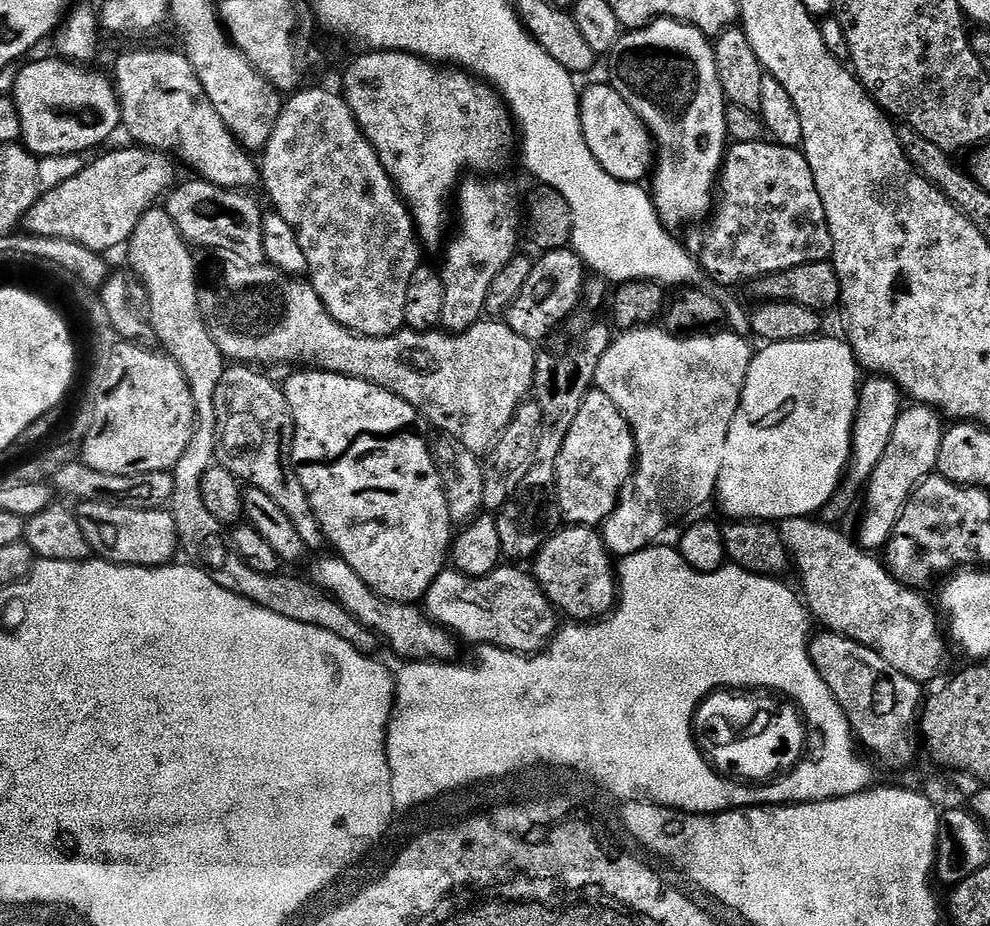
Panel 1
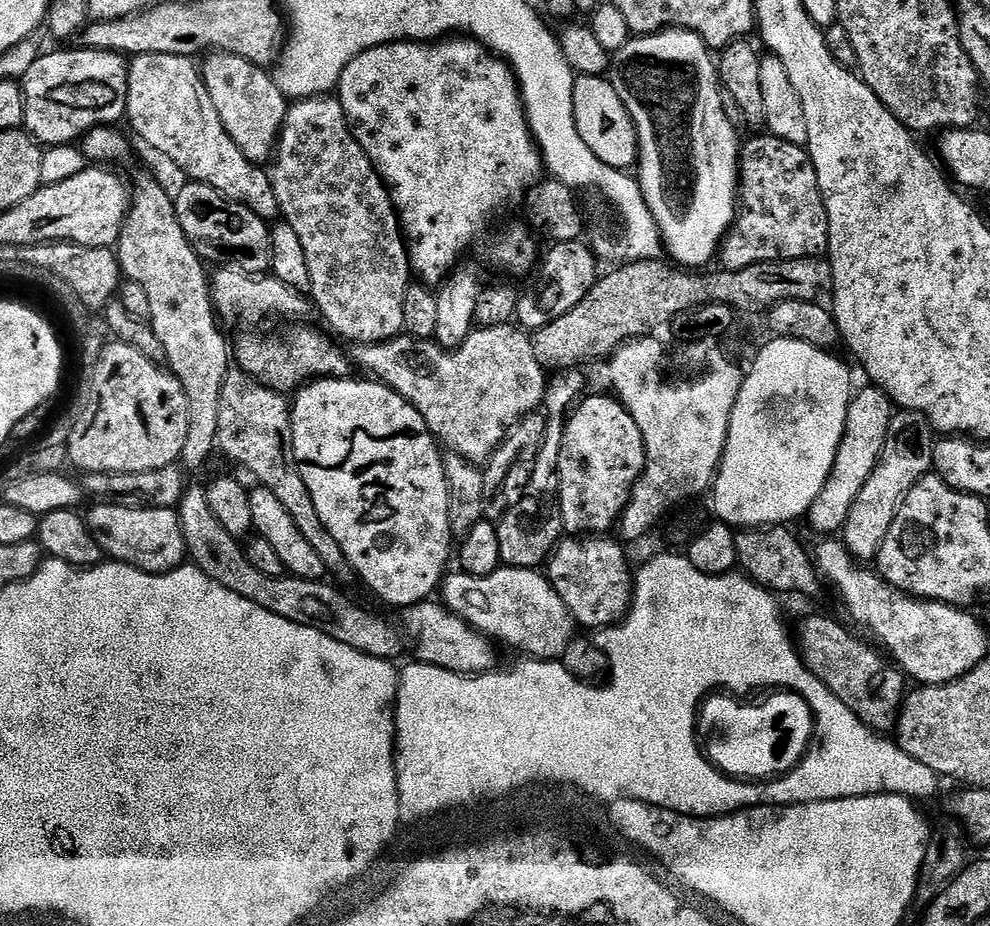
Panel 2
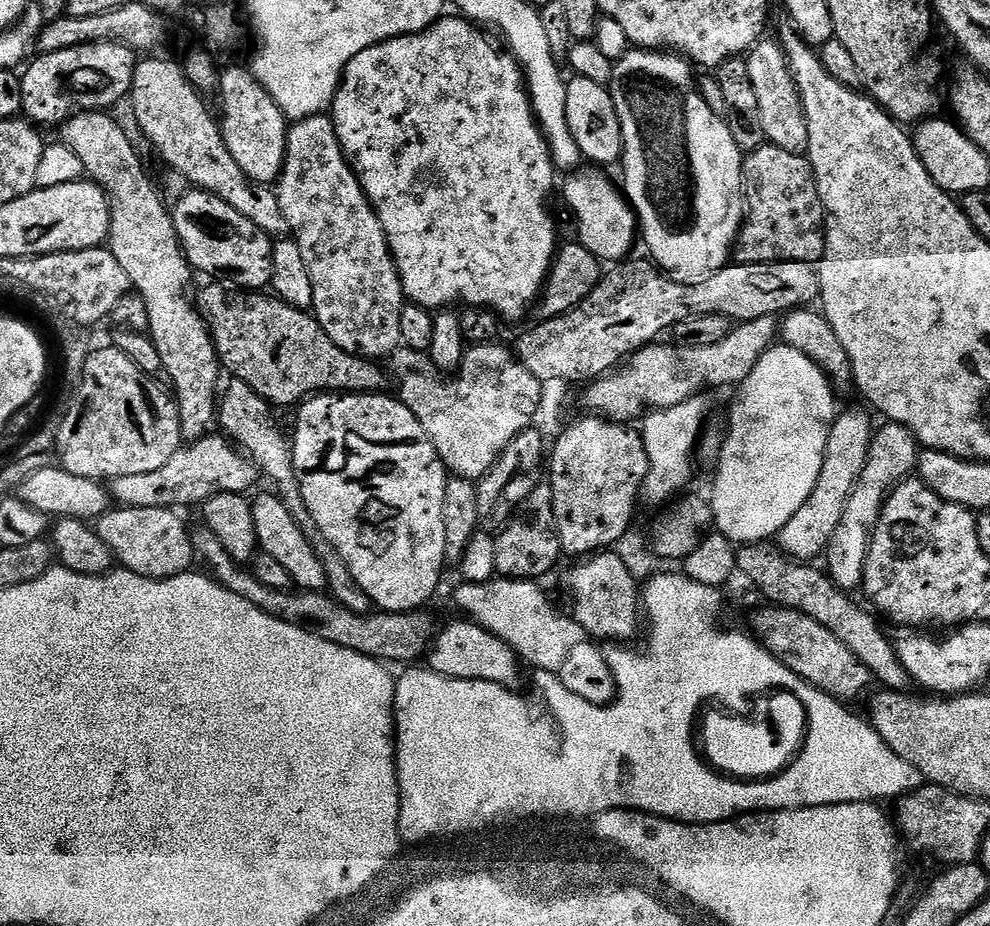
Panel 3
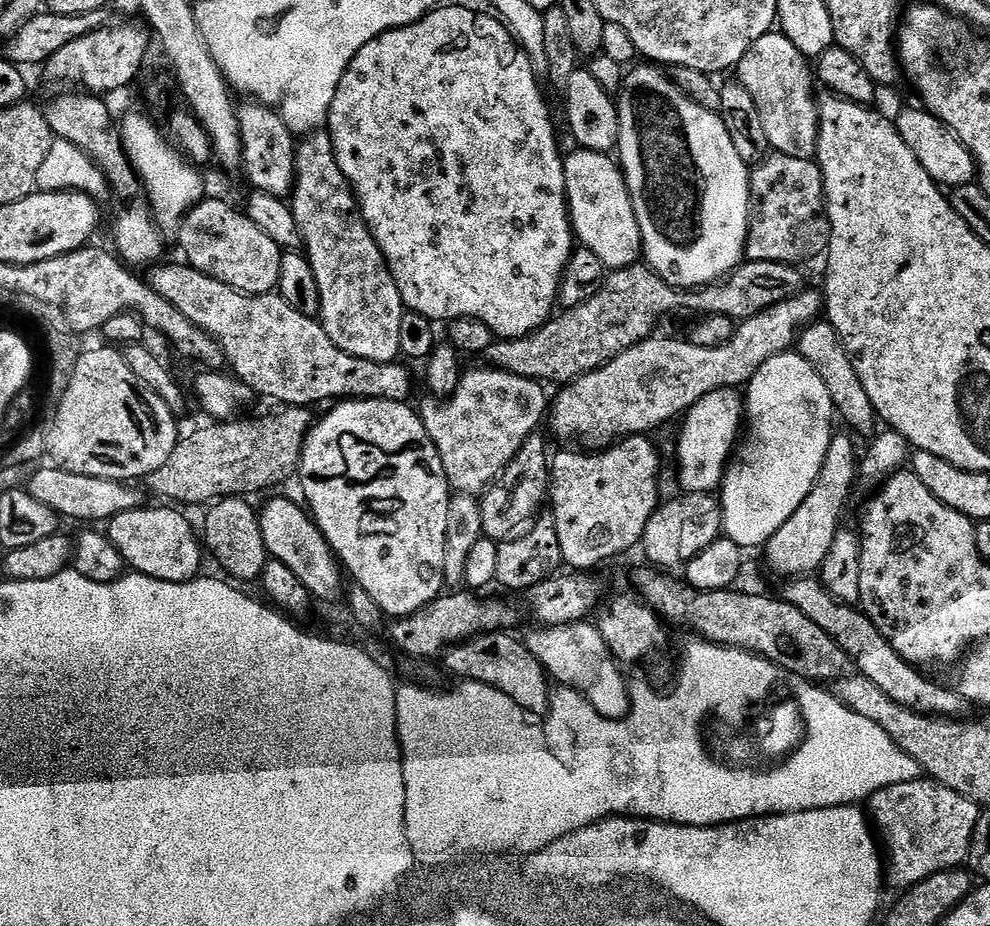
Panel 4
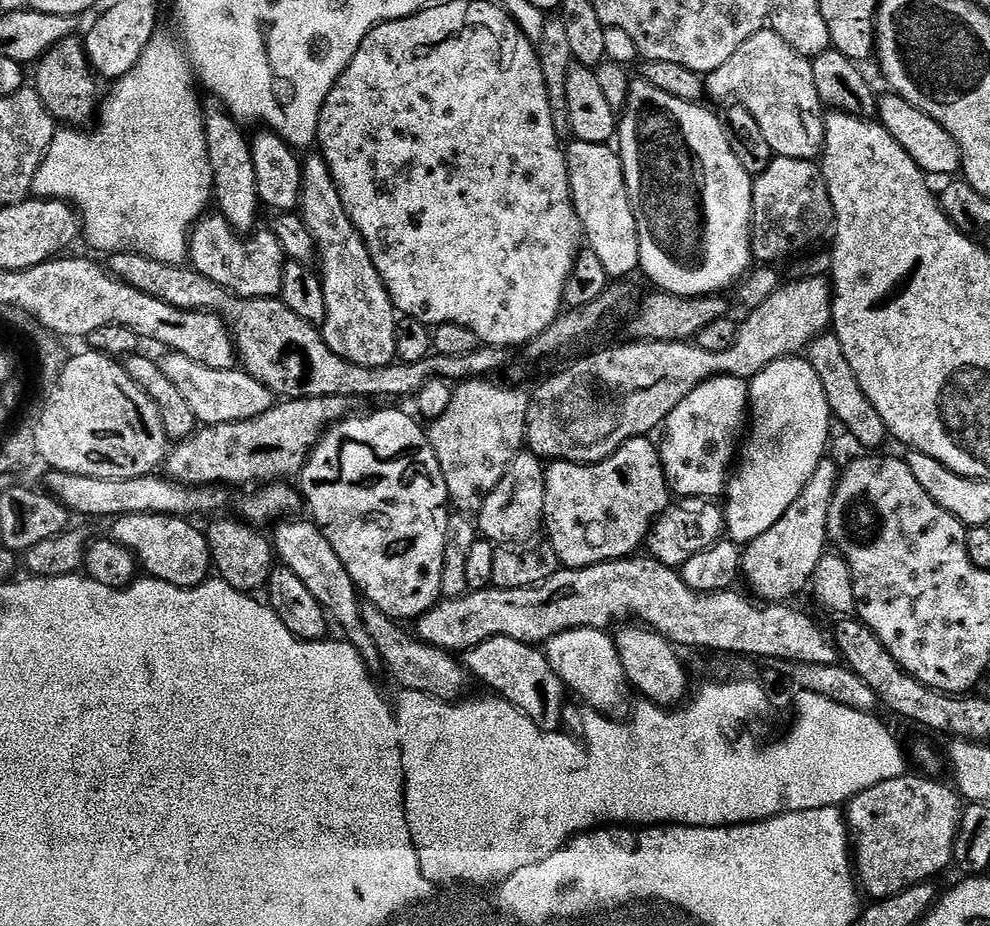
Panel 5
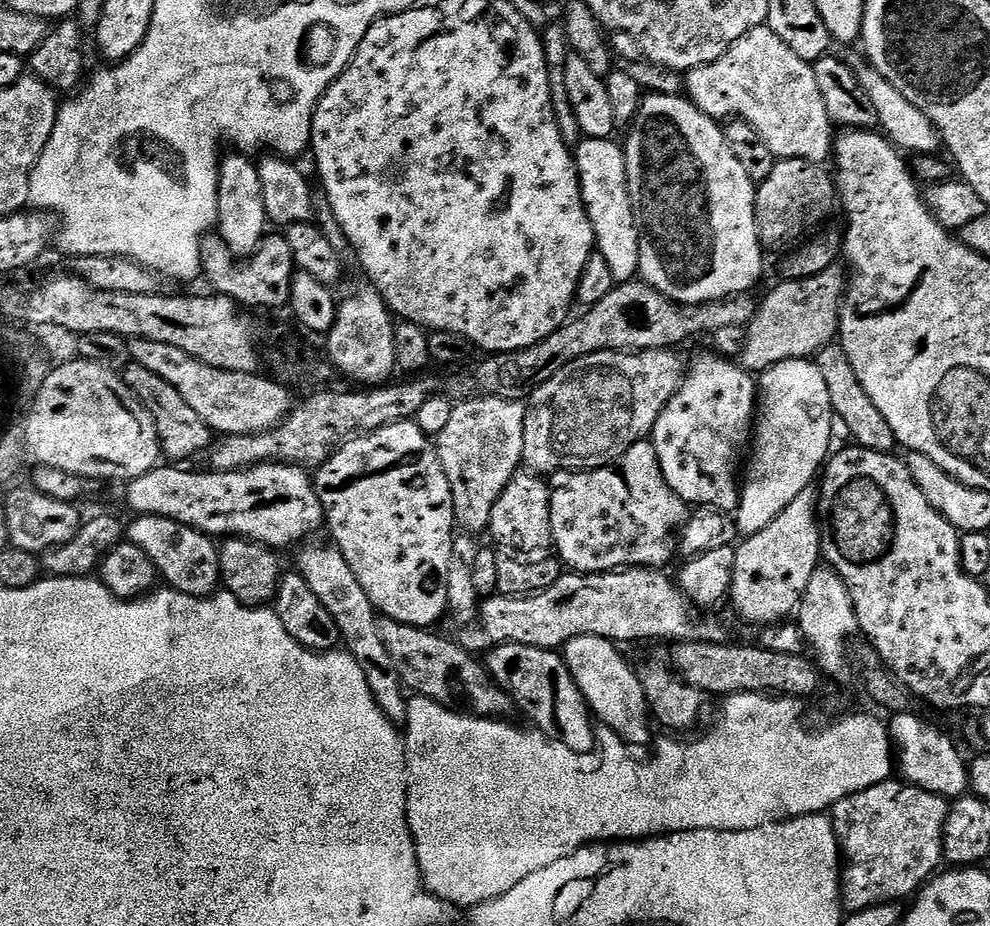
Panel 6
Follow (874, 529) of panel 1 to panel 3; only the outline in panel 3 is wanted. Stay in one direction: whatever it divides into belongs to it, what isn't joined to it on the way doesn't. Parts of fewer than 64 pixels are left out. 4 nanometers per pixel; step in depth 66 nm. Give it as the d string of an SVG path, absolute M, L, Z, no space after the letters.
M884 422L873 431L870 450L866 454L866 466L846 498L846 510L834 529L834 538L830 538L826 549L828 564L826 571L830 579L845 590L859 589L864 583L864 567L868 557L868 543L872 540L872 530L884 509L884 503L892 495L893 488L902 480L907 480L916 472L916 460L922 451L916 436L905 424Z

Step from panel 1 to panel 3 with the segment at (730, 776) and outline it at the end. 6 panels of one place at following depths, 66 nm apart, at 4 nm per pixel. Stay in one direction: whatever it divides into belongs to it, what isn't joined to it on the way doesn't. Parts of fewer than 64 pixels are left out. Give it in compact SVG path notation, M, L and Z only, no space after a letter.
M786 690L776 692L772 698L764 698L764 700L754 700L754 698L742 698L742 700L744 702L740 706L734 706L722 700L718 694L712 694L704 702L704 706L700 704L700 708L694 710L692 724L690 724L694 754L700 758L698 764L710 770L724 768L726 772L740 772L740 774L762 774L764 772L764 782L766 782L768 778L774 778L774 770L778 766L790 764L788 756L806 754L808 738L810 738L810 710L800 694L786 692Z

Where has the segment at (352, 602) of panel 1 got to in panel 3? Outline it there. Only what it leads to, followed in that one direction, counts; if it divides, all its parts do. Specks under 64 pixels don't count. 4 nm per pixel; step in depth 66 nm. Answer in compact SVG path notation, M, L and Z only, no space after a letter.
M464 618L459 619L437 633L428 654L428 664L432 671L456 680L484 680L505 686L515 685L514 682L520 676L520 668L522 669L516 652L508 643L504 643L479 624Z

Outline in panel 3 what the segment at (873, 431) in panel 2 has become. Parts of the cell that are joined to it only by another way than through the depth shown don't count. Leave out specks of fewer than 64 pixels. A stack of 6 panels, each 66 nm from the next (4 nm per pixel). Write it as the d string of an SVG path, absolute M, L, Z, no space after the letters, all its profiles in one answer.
M848 408L845 412L843 409L837 415L836 421L832 423L830 438L826 442L822 474L818 474L818 482L802 510L798 510L798 514L794 514L794 518L790 518L790 522L786 522L786 526L778 534L780 547L797 560L815 561L815 556L827 549L830 538L834 538L834 529L842 518L842 510L846 510L846 498L850 498L850 490L854 490L854 482L858 482L858 474L862 474L862 466L866 466L866 454L870 450L874 423L868 417L869 409L864 408Z

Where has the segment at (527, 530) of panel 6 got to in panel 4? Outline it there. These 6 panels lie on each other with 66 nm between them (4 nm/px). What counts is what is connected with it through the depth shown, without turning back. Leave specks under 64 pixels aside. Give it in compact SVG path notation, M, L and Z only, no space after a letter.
M536 438L529 439L528 443L521 448L520 453L504 469L502 479L498 484L500 496L488 494L480 500L484 536L487 539L499 542L501 540L510 540L517 535L543 509L540 508L543 504L545 507L546 497L550 492L549 480L549 453L544 453L543 446L536 441Z

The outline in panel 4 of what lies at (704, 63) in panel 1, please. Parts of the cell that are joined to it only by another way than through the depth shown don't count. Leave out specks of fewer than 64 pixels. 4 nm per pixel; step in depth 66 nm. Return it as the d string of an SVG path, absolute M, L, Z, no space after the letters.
M648 62L637 63L625 71L624 80L620 83L616 109L620 115L620 139L618 141L620 156L618 155L618 163L623 169L629 196L633 202L634 214L637 215L638 226L641 228L643 259L652 271L657 272L667 284L671 284L677 290L703 288L705 284L712 284L715 280L721 280L729 272L734 271L746 256L744 246L748 241L748 213L750 211L748 177L750 168L749 165L742 162L742 158L738 158L738 150L734 150L734 142L730 142L730 134L726 130L719 112L703 109L698 102L692 100L679 88L663 67L653 66Z

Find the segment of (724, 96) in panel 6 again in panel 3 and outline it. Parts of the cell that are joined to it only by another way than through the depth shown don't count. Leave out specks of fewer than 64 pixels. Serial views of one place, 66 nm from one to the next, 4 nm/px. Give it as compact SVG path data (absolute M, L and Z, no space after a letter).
M761 39L752 45L746 59L754 94L758 94L758 110L762 110L762 126L767 143L777 144L782 150L803 153L808 147L808 120L800 101L800 91L788 65L788 55L775 39Z

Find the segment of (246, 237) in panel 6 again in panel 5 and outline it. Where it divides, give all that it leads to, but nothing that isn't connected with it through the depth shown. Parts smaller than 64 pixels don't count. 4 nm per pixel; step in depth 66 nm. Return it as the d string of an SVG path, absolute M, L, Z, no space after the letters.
M223 110L209 111L204 117L215 207L220 207L217 208L219 215L224 216L237 233L248 234L257 227L256 211L261 211L262 205L254 178L252 146L249 137L244 137L243 131L245 129Z

